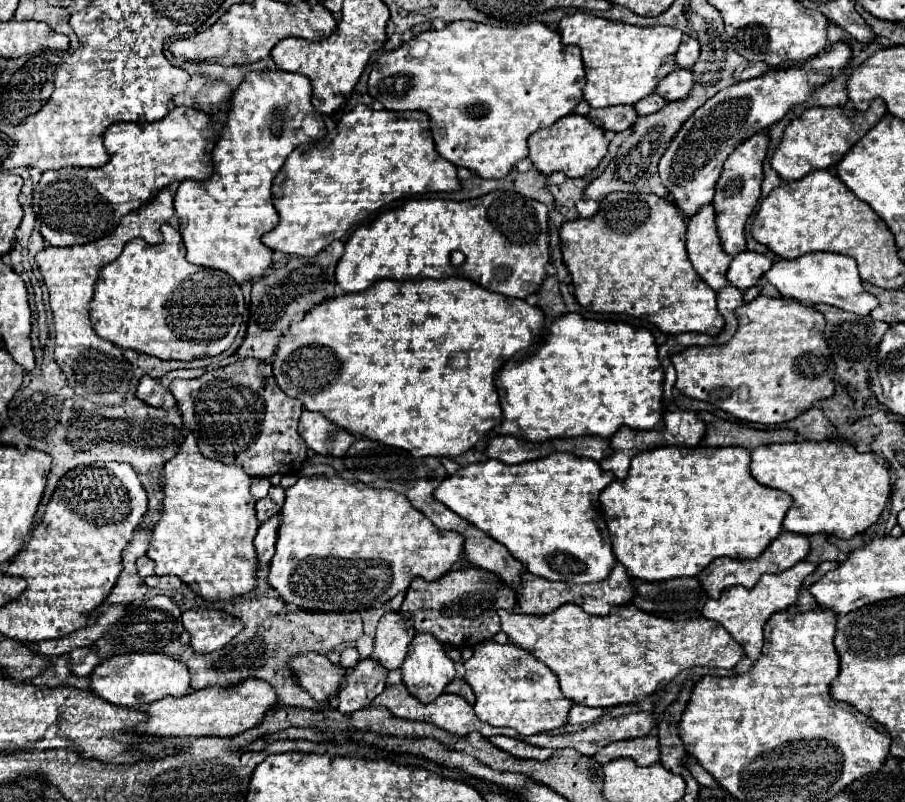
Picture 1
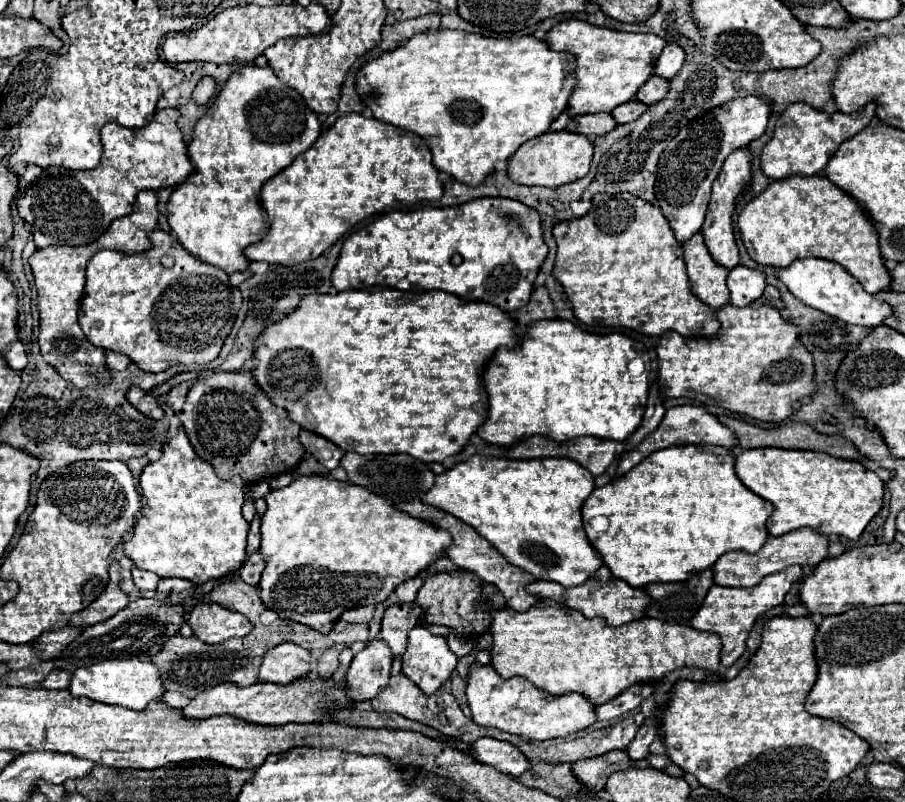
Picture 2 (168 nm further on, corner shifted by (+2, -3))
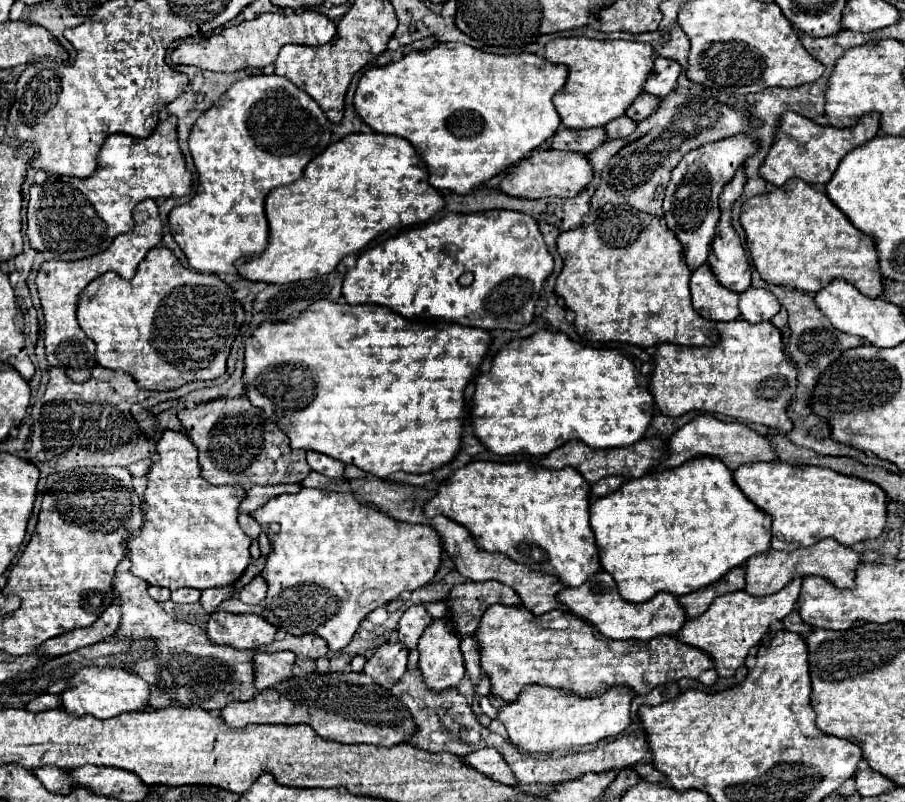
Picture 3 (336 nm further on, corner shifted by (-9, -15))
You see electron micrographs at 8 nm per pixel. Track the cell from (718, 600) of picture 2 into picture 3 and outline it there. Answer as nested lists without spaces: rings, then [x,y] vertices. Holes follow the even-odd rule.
[[[793,578],[777,594],[769,594],[769,596],[761,596],[761,598],[747,594],[747,592],[733,592],[733,594],[719,596],[707,608],[707,612],[703,616],[699,616],[695,620],[687,620],[685,626],[681,628],[681,632],[675,634],[675,638],[681,640],[683,644],[689,644],[693,648],[707,652],[711,656],[711,660],[715,662],[715,672],[719,676],[733,676],[735,670],[739,666],[743,666],[749,650],[761,642],[763,634],[767,632],[767,626],[775,620],[785,618],[795,608],[799,590],[801,590],[801,578]]]

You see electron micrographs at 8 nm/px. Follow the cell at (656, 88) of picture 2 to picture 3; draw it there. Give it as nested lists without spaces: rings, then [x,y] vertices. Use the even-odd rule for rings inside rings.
[[[643,92],[643,96],[639,96],[639,100],[635,100],[635,104],[631,104],[631,108],[627,108],[627,116],[631,120],[645,120],[655,108],[659,106],[659,98],[657,96],[649,96]]]

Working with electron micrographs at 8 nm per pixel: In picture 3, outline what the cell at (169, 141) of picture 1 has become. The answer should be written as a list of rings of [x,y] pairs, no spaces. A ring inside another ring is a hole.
[[[171,120],[159,122],[151,136],[133,138],[127,134],[111,134],[97,156],[97,170],[89,178],[65,178],[65,176],[49,176],[45,184],[33,184],[29,206],[27,206],[27,236],[31,248],[41,252],[45,260],[81,260],[109,248],[115,236],[131,232],[133,216],[131,210],[141,200],[153,198],[177,198],[185,196],[191,188],[193,176],[185,166],[183,154],[177,144],[177,130]]]

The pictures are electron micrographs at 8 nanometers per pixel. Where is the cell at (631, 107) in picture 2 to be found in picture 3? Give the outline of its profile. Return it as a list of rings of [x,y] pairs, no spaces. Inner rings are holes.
[[[619,116],[619,120],[611,120],[611,124],[607,124],[605,132],[607,132],[607,138],[625,138],[629,136],[633,130],[637,128],[637,122],[631,120],[629,116]]]

